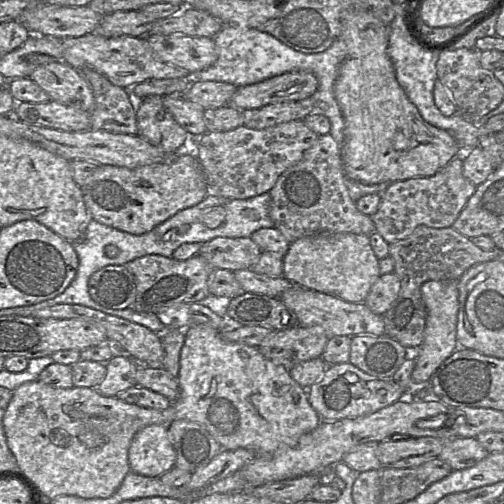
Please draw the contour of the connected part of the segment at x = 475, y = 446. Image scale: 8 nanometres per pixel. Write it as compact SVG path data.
M455 437L446 441L438 457L456 471L476 465L488 454L476 438Z

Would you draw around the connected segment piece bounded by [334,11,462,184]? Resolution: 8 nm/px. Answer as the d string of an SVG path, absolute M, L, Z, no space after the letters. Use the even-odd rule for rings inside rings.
M362 11L344 21L340 35L346 45L346 57L340 65L334 93L345 122L341 158L346 177L364 184L391 184L410 178L432 176L462 153L456 139L448 131L437 128L422 118L398 83L387 52L389 33L390 25L383 23L370 11Z

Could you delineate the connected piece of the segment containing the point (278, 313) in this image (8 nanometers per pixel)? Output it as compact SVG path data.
M250 292L232 298L226 315L242 325L262 326L273 331L299 325L295 313L279 298Z

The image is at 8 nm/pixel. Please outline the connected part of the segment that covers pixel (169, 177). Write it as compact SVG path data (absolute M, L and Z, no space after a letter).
M188 151L171 154L162 162L136 168L99 166L88 183L80 188L89 212L89 220L96 220L133 235L142 235L151 231L177 212L199 204L208 194L208 185L202 166L195 155Z

